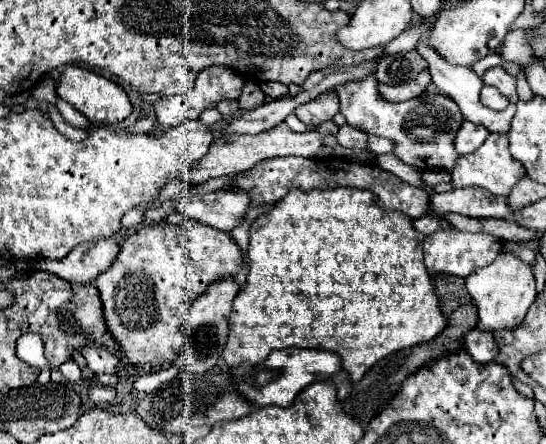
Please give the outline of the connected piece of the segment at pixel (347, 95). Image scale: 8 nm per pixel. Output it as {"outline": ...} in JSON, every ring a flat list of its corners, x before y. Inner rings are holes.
{"outline":[[374,75,340,85,336,89,336,95,340,99,340,113,346,117,348,125,358,127,370,135,390,139,394,143,392,153,402,163,416,167,418,171,440,169,440,171,452,173,460,157,460,153,454,149,454,139,458,133,458,127,464,123,464,117,458,105,450,97,434,91,424,91,414,99,392,103,380,95,378,81,374,79]]}

